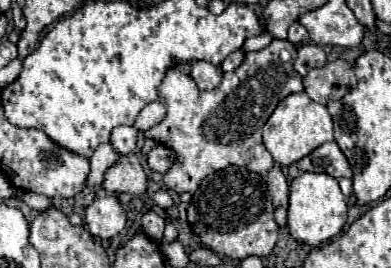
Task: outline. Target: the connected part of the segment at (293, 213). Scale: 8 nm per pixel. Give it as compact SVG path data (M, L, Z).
M302 173L290 183L290 207L288 207L288 231L296 241L310 247L320 247L322 243L336 237L346 223L346 199L338 187L338 181L324 173Z

